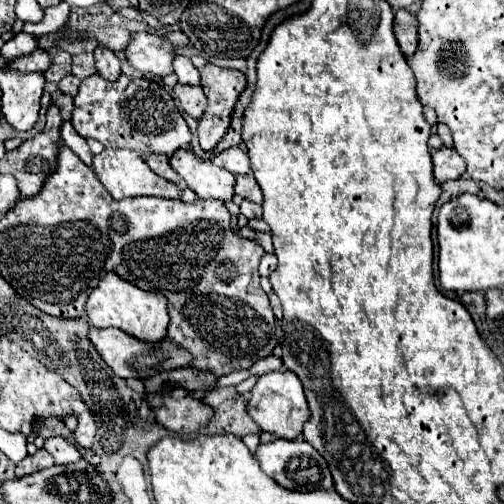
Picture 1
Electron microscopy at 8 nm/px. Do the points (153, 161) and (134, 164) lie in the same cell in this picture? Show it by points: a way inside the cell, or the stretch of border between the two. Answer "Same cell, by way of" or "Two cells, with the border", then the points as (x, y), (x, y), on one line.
Two cells, with the border (144, 154), (147, 166), (155, 174), (165, 178), (165, 180), (176, 182), (182, 187)

